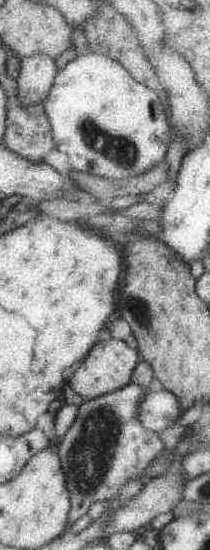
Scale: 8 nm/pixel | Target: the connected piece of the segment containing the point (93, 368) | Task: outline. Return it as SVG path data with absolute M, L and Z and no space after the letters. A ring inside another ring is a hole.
M124 339L98 341L81 360L80 367L74 372L69 384L82 398L102 396L130 384L133 370L140 358L138 350L130 348Z

